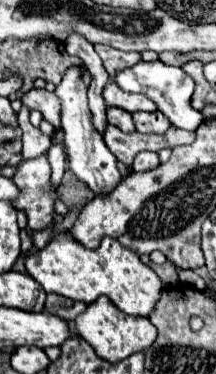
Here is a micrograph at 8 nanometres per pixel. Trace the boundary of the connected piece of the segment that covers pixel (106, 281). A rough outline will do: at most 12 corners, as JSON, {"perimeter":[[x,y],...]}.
{"perimeter":[[58,232],[24,266],[48,294],[148,316],[162,290],[136,252]]}

